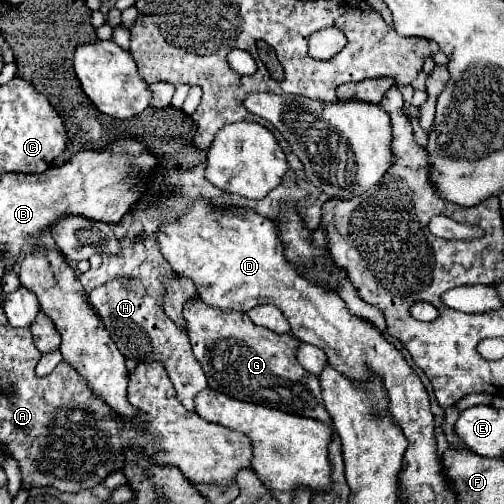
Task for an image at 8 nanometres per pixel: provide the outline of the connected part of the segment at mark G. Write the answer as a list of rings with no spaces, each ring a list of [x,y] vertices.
[[[201,300],[185,304],[183,316],[189,326],[193,354],[209,380],[209,388],[243,402],[331,424],[331,416],[323,406],[317,376],[305,372],[297,362],[295,354],[301,342],[295,336],[275,334],[267,328],[255,326],[245,312],[221,312],[209,308]]]

